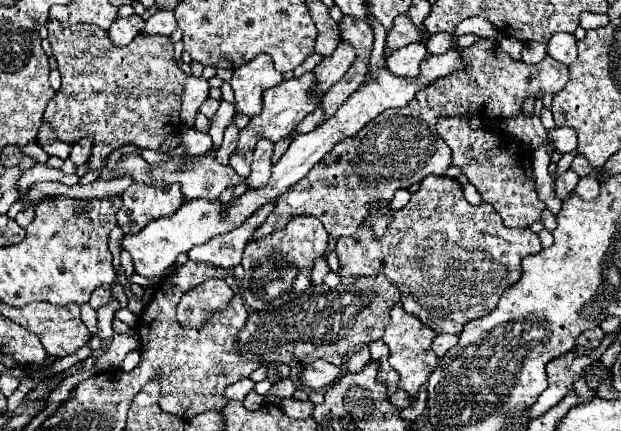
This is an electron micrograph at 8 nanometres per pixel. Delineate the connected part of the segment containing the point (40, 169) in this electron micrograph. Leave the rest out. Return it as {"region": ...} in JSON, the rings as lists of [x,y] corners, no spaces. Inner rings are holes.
{"region":[[[36,164],[30,170],[26,170],[20,178],[20,194],[24,196],[28,192],[28,186],[32,186],[34,182],[46,182],[46,180],[58,180],[62,184],[76,184],[80,182],[80,178],[76,174],[64,174],[62,170],[56,168],[48,168],[46,164]]]}

